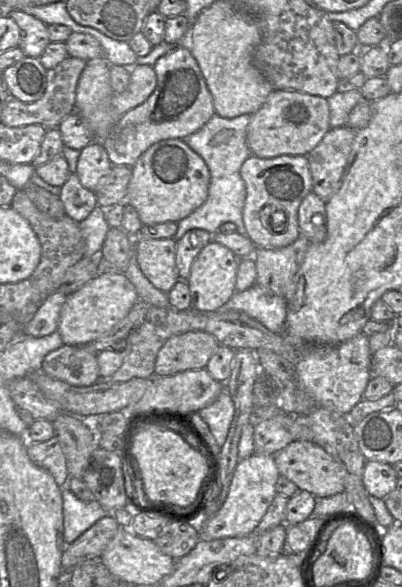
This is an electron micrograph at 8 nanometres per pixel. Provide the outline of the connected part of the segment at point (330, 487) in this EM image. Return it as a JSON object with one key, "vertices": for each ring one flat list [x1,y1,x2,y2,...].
{"vertices":[[294,440,273,457,280,475,294,482,299,490,308,491,316,498,325,498,345,491,344,468,314,441]]}

